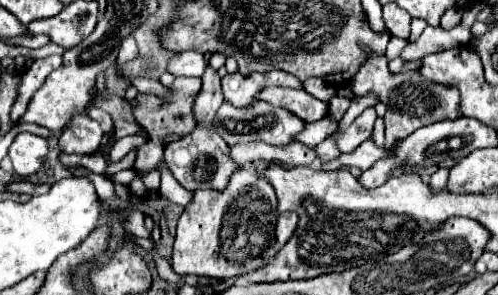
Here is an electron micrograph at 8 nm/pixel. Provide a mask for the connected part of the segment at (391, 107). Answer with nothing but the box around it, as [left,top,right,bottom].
[351,55,457,145]

